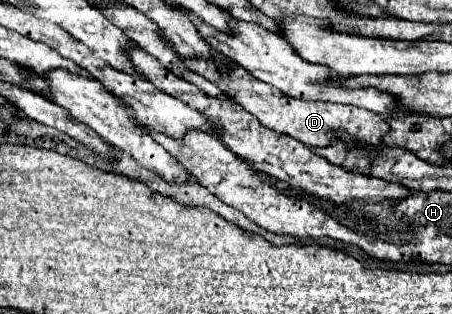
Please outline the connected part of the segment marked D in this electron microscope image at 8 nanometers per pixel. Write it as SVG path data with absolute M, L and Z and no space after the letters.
M184 60L184 64L190 70L202 74L206 80L214 82L224 94L232 96L244 110L254 114L262 126L266 126L274 132L294 136L298 142L302 142L306 146L326 148L334 140L340 140L336 134L338 130L348 132L352 140L358 140L366 146L380 146L384 134L390 132L388 122L380 114L374 114L374 112L358 108L358 106L346 106L346 104L334 104L334 102L312 102L312 100L300 100L300 98L286 96L276 86L256 80L250 72L246 72L240 66L232 66L230 74L220 74L218 66L208 60Z

